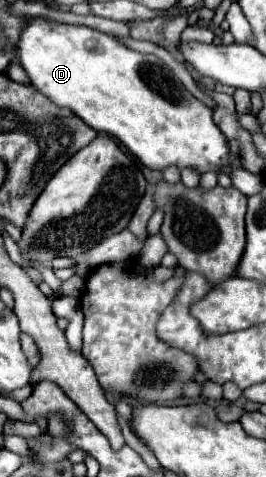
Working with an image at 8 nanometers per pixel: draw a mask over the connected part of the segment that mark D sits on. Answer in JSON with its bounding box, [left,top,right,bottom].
[18,17,228,173]

